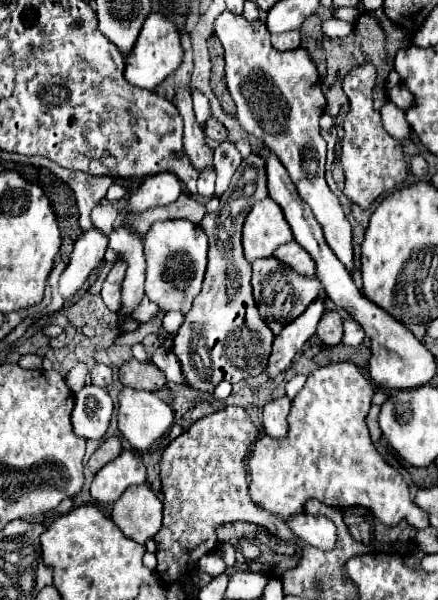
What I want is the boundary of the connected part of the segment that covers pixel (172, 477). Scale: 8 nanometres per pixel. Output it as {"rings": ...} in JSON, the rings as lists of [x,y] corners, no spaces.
{"rings":[[[227,406],[197,420],[165,448],[161,456],[163,528],[155,536],[159,542],[155,556],[161,582],[171,584],[193,572],[197,560],[215,548],[215,528],[225,522],[255,522],[281,540],[291,538],[291,532],[275,514],[253,506],[249,500],[247,456],[257,434],[245,408]]]}

